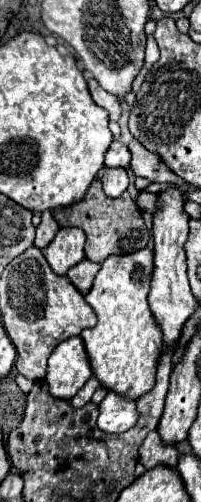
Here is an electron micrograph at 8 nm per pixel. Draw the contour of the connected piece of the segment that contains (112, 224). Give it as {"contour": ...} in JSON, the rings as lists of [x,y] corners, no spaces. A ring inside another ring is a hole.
{"contour":[[[93,181],[83,201],[67,207],[67,209],[55,209],[53,211],[55,221],[61,227],[79,227],[83,229],[87,241],[85,241],[85,257],[95,263],[103,263],[109,255],[127,255],[135,253],[143,247],[147,247],[149,233],[143,223],[141,211],[137,203],[131,199],[131,195],[125,191],[121,197],[111,199],[103,193],[101,181]]]}

